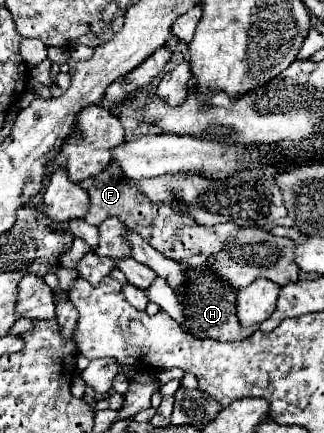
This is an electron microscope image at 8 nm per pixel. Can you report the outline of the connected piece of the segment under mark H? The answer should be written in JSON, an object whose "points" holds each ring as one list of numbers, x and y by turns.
{"points":[[198,267,198,269,186,269,186,289,178,295,178,301,184,309,186,321,180,325,186,333,198,337,198,339,216,339,216,341,238,341,248,335,252,335,258,325,242,327,242,323,236,317,236,289,228,287,210,267]]}

